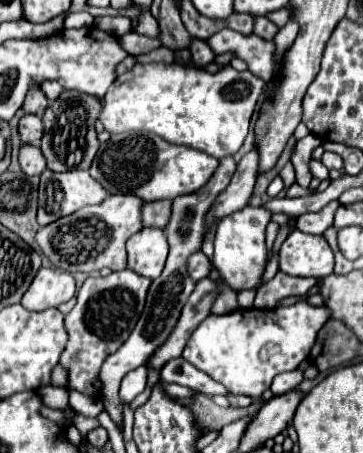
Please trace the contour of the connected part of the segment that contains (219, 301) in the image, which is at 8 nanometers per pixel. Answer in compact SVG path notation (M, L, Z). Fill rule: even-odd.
M223 289L217 293L217 299L213 301L213 307L211 307L211 313L213 315L225 315L225 313L231 313L233 309L237 309L237 293L235 291L229 291L229 289Z

